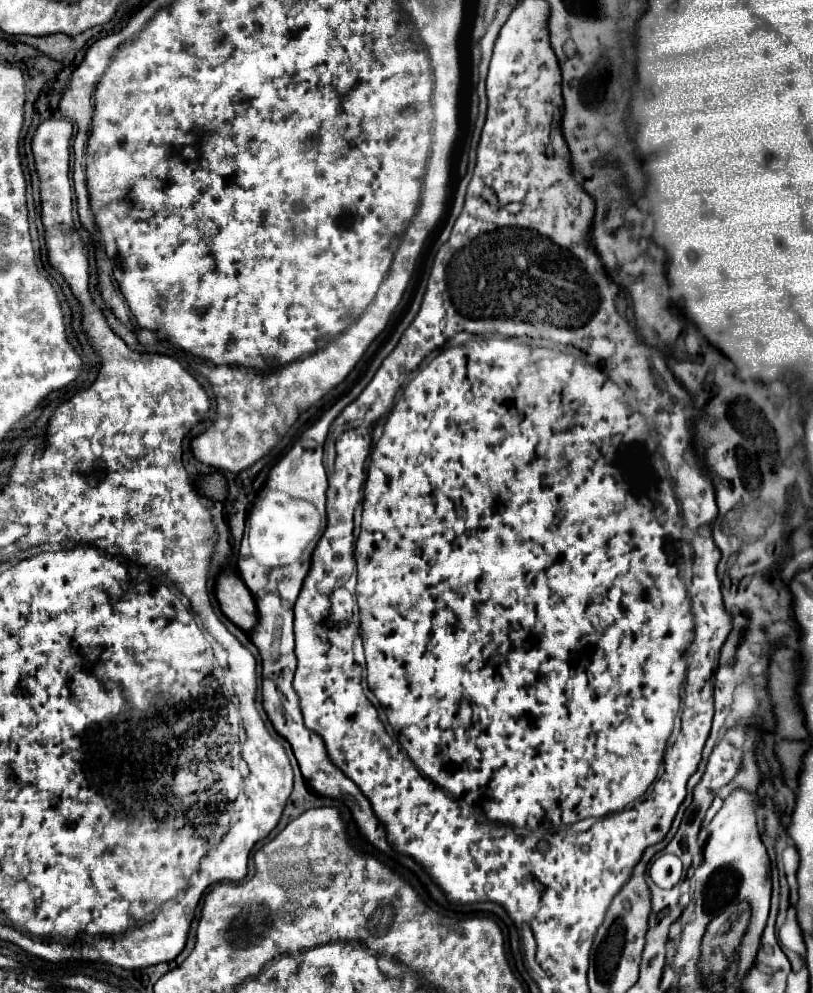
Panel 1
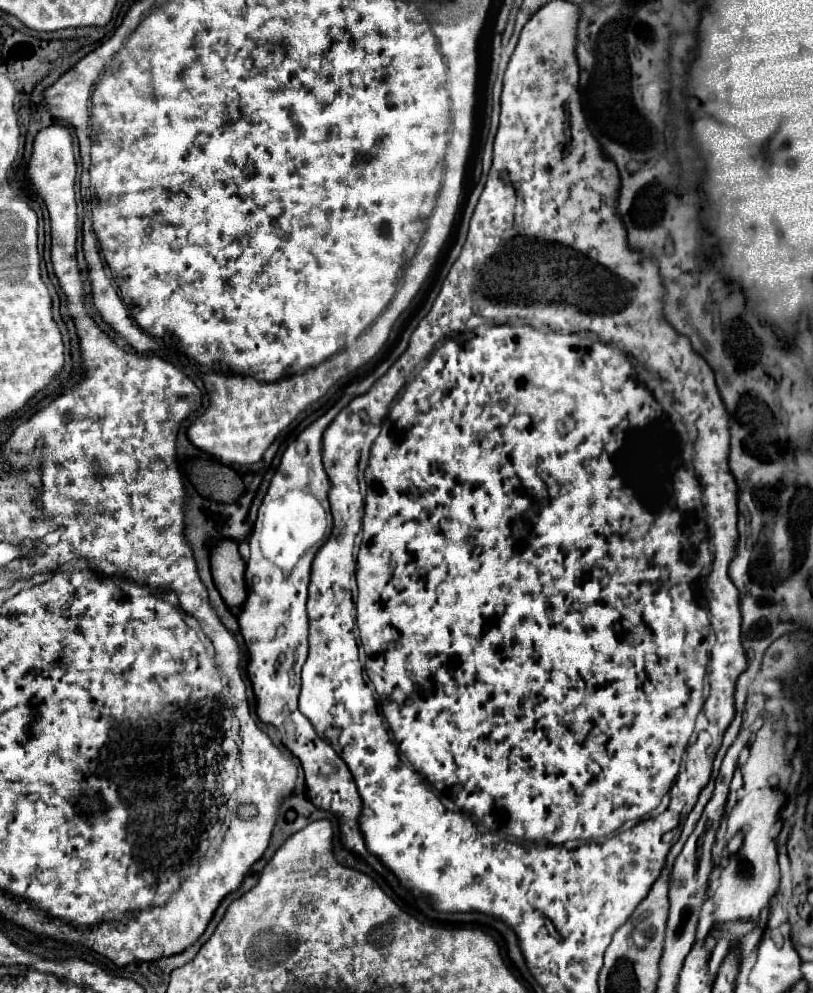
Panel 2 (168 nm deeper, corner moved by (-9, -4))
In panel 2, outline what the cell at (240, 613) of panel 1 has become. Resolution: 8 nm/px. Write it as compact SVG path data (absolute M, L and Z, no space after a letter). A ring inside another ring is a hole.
M234 539L218 541L210 551L210 571L214 585L230 609L238 609L246 599L244 561Z

